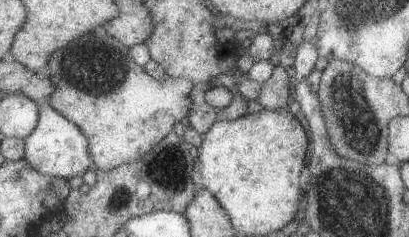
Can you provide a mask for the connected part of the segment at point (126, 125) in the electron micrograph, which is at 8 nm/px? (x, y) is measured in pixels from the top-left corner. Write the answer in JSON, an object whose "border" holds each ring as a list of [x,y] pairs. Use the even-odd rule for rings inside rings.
{"border":[[[97,27],[92,33],[82,34],[79,38],[70,40],[67,44],[64,44],[60,49],[55,49],[49,57],[47,66],[50,70],[49,80],[54,86],[53,92],[48,96],[47,101],[51,105],[51,108],[54,108],[59,114],[62,114],[67,120],[70,120],[75,126],[78,126],[82,134],[87,137],[92,163],[98,169],[110,171],[119,165],[135,162],[146,152],[149,152],[165,135],[168,135],[172,131],[175,122],[186,123],[187,121],[186,116],[191,108],[189,96],[192,89],[192,84],[189,84],[189,80],[185,80],[184,77],[166,77],[162,82],[159,79],[149,76],[149,74],[145,74],[145,70],[141,66],[137,66],[128,55],[128,48],[124,47],[116,38],[109,36],[102,27]]]}

